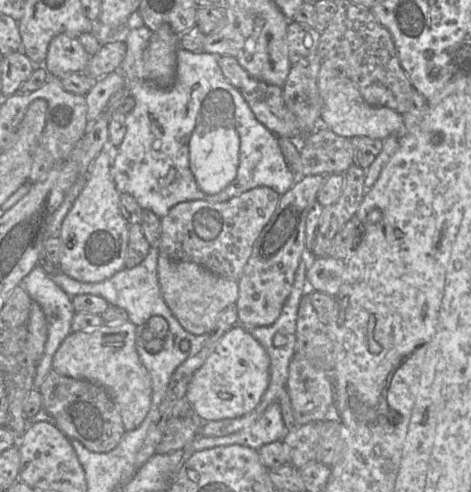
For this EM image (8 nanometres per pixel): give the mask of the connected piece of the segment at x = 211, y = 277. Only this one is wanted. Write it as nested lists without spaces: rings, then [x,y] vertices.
[[[159,253],[157,273],[164,301],[181,326],[194,335],[211,333],[221,312],[238,299],[238,281],[222,277],[194,262],[172,260]]]

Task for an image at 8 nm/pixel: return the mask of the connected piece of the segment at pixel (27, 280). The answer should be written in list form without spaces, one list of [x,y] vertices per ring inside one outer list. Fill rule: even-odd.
[[[36,265],[30,273],[21,280],[20,285],[27,291],[31,299],[40,305],[48,325],[48,337],[44,353],[36,365],[36,373],[33,382],[34,388],[39,389],[48,373],[53,369],[52,359],[55,352],[63,340],[72,332],[71,324],[76,311],[72,303],[72,297],[55,284],[40,265]]]

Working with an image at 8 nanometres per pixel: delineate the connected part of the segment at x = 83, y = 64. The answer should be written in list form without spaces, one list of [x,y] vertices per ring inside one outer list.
[[[55,36],[48,47],[43,67],[52,78],[69,72],[85,72],[90,56],[76,37]]]

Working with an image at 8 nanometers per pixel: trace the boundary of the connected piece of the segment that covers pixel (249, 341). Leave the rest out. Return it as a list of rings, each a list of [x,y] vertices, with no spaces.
[[[241,324],[230,328],[216,343],[205,363],[192,377],[186,399],[203,421],[217,421],[241,417],[252,411],[260,402],[270,381],[270,358],[263,346]]]

